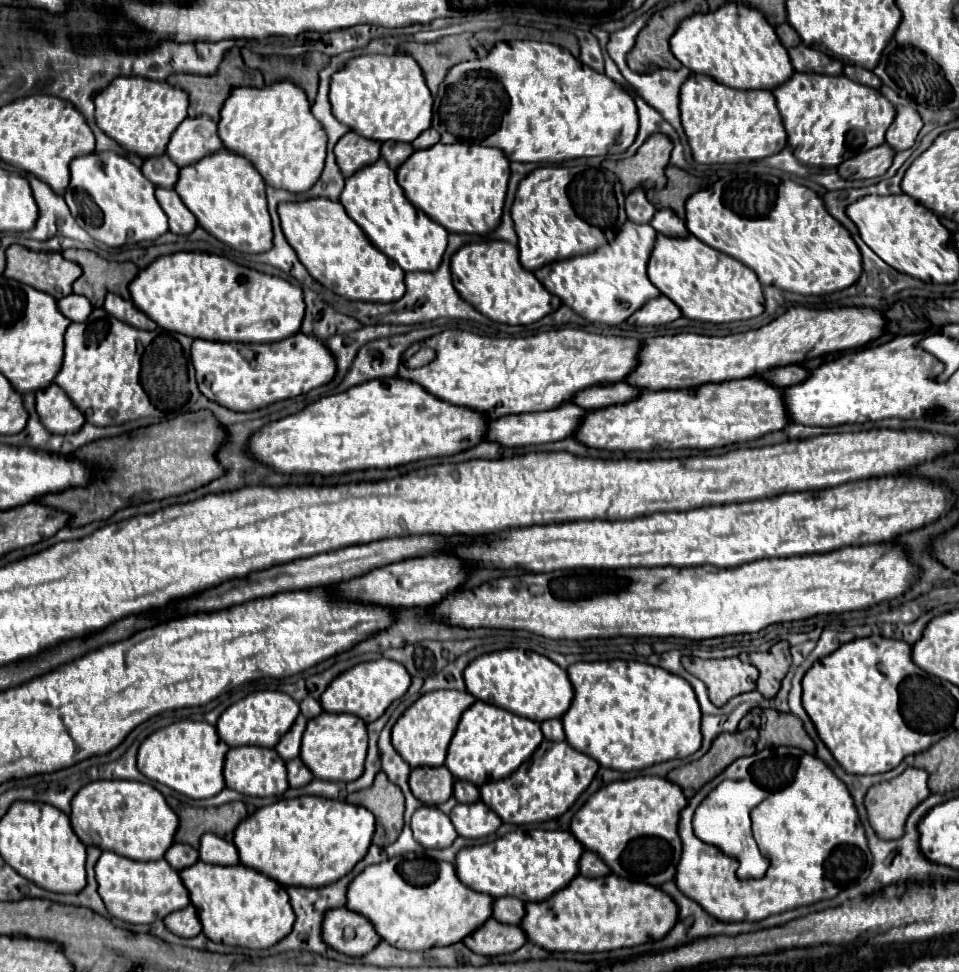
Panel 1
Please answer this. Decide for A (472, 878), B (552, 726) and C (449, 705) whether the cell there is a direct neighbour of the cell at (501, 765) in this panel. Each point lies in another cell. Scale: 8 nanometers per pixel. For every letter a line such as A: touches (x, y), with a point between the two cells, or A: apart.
A: apart
B: touches (541, 730)
C: touches (455, 729)

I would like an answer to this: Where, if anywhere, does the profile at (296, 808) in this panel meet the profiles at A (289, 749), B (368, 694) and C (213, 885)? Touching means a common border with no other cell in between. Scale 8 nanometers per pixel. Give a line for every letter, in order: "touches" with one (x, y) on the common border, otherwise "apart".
A: apart
B: apart
C: touches (263, 873)

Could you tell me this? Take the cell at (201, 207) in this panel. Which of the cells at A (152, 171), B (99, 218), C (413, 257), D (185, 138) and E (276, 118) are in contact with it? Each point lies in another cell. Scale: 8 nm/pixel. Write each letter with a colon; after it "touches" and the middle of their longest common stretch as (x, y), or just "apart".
A: touches (178, 179)
B: apart
C: apart
D: touches (202, 158)
E: touches (248, 161)

